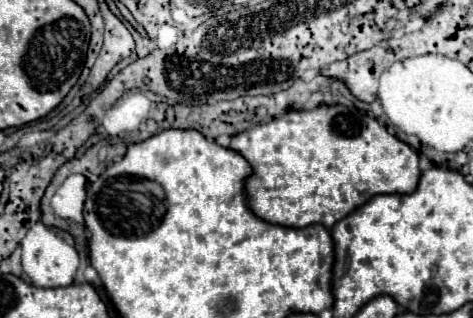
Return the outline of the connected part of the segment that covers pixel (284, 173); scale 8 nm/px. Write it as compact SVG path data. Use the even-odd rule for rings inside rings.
M321 105L319 109L311 109L311 111L289 111L287 115L277 117L271 123L257 125L257 127L253 127L249 131L243 131L241 135L233 135L231 137L231 149L241 153L249 161L249 165L253 167L253 175L247 181L247 199L249 199L251 211L257 217L261 217L263 221L269 221L269 223L275 223L275 225L283 225L283 227L307 227L307 225L319 223L319 225L331 229L337 221L341 221L345 215L349 215L351 211L355 211L363 203L367 203L373 195L379 195L379 193L397 193L397 195L413 193L417 189L419 177L421 177L419 153L413 147L409 147L405 141L401 141L395 135L391 135L387 131L387 127L383 127L377 119L361 115L357 109L349 109L345 105Z

